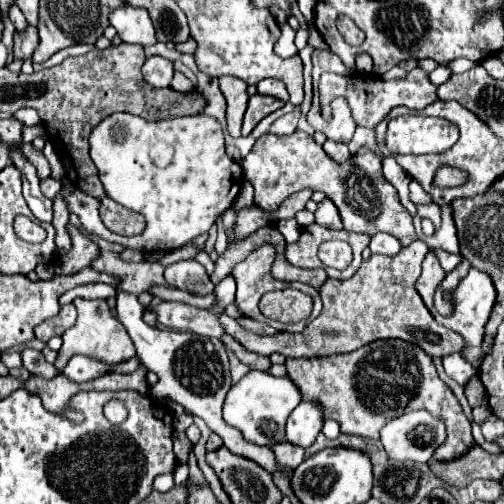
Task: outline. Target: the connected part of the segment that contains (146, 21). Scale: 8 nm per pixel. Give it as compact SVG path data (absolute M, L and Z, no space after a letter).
M124 3L122 7L118 7L110 13L110 25L118 31L118 35L124 43L136 43L142 47L156 43L154 25L152 25L146 9Z

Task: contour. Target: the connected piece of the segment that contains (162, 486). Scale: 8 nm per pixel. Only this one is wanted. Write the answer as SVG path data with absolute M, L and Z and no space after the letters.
M172 473L161 474L153 481L153 489L159 492L167 492L174 487L174 478Z

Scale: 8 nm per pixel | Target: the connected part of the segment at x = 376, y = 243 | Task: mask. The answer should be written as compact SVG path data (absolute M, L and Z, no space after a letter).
M376 233L372 237L372 241L370 241L370 251L372 253L380 253L380 255L394 257L400 249L402 249L400 241L396 241L396 237L392 237L388 233Z

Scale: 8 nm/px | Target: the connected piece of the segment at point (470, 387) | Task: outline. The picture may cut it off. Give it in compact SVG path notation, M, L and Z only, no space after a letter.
M472 377L466 383L466 399L468 399L470 407L478 407L478 405L482 405L486 401L486 393L484 393L484 387L478 381L478 377Z

